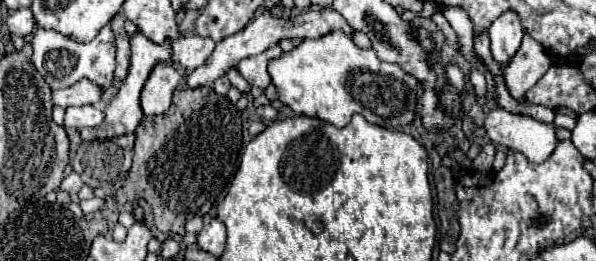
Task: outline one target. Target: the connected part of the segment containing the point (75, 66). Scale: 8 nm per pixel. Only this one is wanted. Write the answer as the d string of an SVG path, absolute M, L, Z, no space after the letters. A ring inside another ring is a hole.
M106 25L90 43L76 43L70 37L64 37L56 31L48 31L48 29L36 29L32 33L32 45L34 45L34 53L32 53L32 63L38 69L38 73L44 77L44 81L50 85L52 91L56 89L66 89L74 83L78 83L80 79L88 79L94 85L98 85L102 91L112 87L114 81L114 51L116 51L116 43L114 43L114 35L110 25Z

